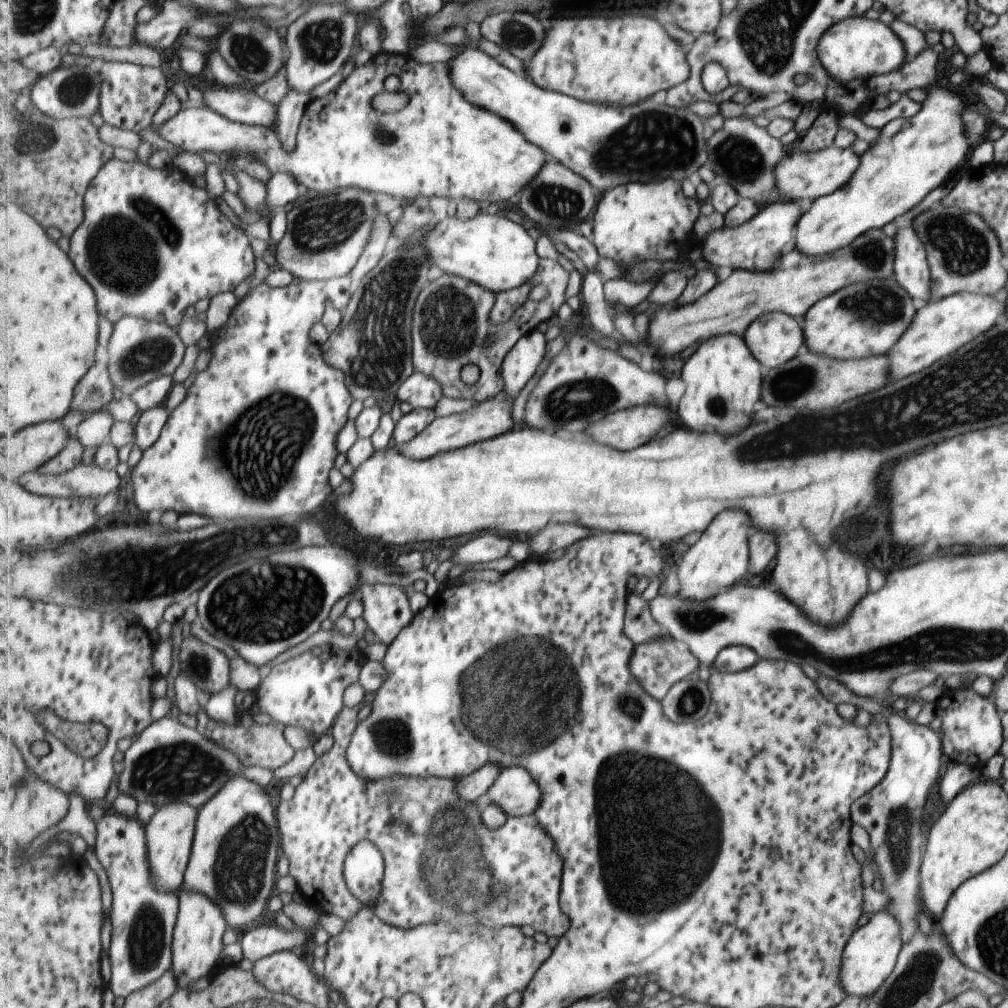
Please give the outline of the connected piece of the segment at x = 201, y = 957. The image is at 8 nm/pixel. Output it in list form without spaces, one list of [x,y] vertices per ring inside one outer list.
[[[179,888],[180,909],[178,912],[177,927],[174,930],[174,942],[172,952],[174,954],[173,972],[176,976],[178,986],[187,989],[187,986],[201,976],[207,976],[211,970],[221,966],[224,955],[223,937],[229,927],[224,910],[207,895],[197,891],[188,891]]]

